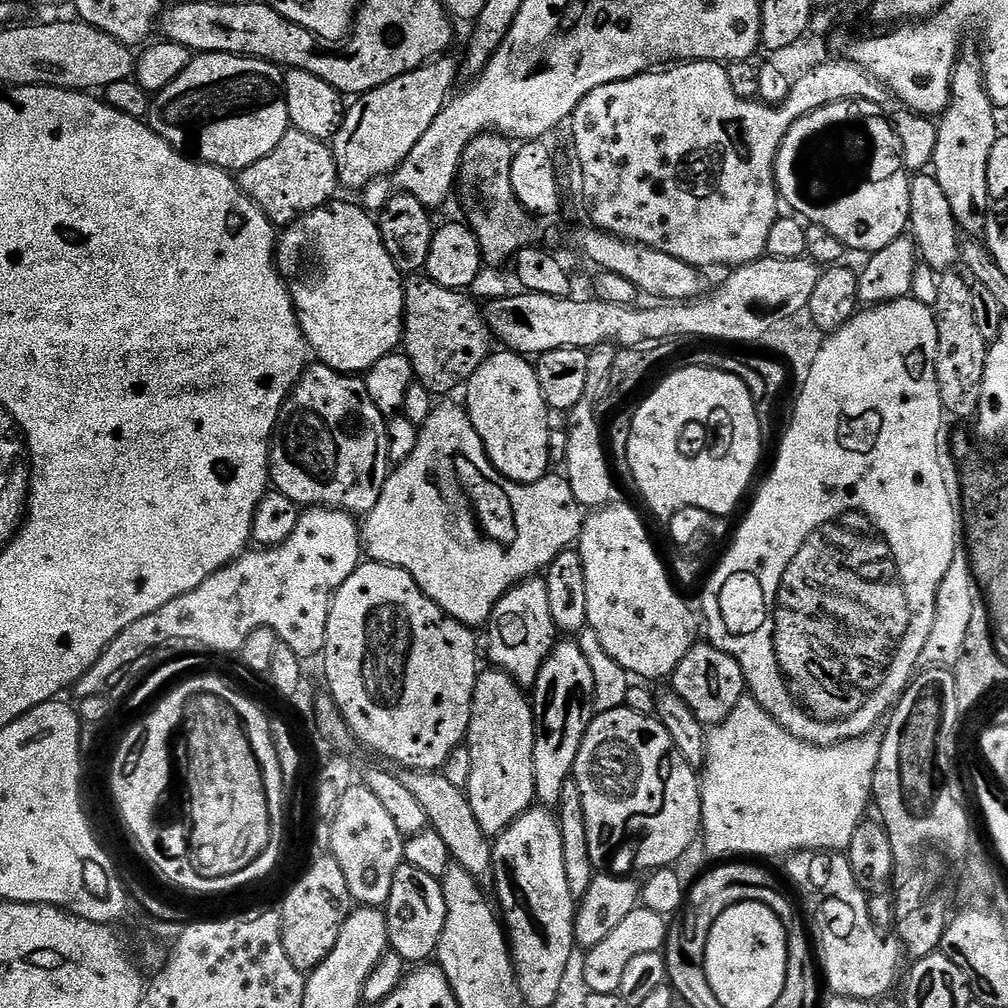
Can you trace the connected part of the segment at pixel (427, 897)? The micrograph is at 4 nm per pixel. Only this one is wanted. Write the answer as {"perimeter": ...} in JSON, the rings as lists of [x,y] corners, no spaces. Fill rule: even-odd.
{"perimeter":[[[401,864],[398,874],[394,874],[394,886],[390,886],[386,915],[391,951],[397,952],[412,966],[423,965],[435,957],[442,926],[446,926],[446,898],[437,877],[418,870],[418,866]]]}

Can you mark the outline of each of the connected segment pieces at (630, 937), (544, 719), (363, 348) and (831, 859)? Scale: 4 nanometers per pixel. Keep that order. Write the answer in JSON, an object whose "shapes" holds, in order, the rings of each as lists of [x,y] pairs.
{"shapes":[[[[643,906],[632,909],[603,942],[598,942],[598,946],[587,949],[583,953],[585,989],[598,994],[619,993],[622,978],[625,977],[630,962],[642,954],[658,952],[665,947],[669,925],[665,916],[654,914],[654,910]]],[[[561,639],[546,658],[530,692],[532,713],[536,719],[534,786],[537,801],[541,805],[559,805],[562,786],[573,779],[572,771],[578,750],[582,750],[582,738],[586,738],[586,730],[593,716],[597,715],[594,698],[593,671],[590,670],[584,653],[575,639]]],[[[329,202],[322,208],[315,208],[304,216],[299,216],[295,222],[287,225],[279,233],[278,243],[274,253],[276,267],[280,269],[280,277],[288,286],[288,292],[292,296],[292,305],[296,307],[296,317],[300,323],[300,329],[304,339],[308,341],[308,347],[314,353],[319,363],[333,368],[335,372],[346,372],[349,374],[363,374],[378,362],[378,358],[386,358],[391,352],[401,347],[404,335],[404,281],[405,277],[396,269],[390,254],[386,254],[386,246],[382,242],[379,223],[359,203],[336,204]]],[[[798,852],[787,857],[788,876],[804,899],[804,908],[813,916],[810,936],[814,941],[814,952],[818,957],[822,976],[828,979],[835,995],[850,1000],[871,1002],[884,996],[896,983],[901,983],[905,971],[906,949],[899,939],[883,940],[882,932],[876,928],[868,909],[869,893],[860,888],[858,873],[851,869],[851,862],[843,852]]]]}

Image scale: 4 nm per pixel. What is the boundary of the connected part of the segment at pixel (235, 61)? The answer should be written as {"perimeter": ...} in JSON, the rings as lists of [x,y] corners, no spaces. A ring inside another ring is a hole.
{"perimeter":[[[201,52],[193,55],[186,70],[182,70],[182,74],[178,74],[178,78],[174,78],[174,82],[170,82],[170,86],[166,86],[161,92],[155,93],[151,97],[146,122],[152,127],[154,134],[166,138],[166,142],[170,142],[172,148],[178,148],[185,154],[191,154],[195,159],[203,160],[206,164],[217,164],[227,172],[238,174],[246,166],[254,166],[254,162],[258,162],[258,158],[266,158],[270,154],[270,150],[274,150],[274,146],[278,146],[278,142],[282,142],[282,138],[290,131],[288,107],[284,97],[284,72],[277,65],[267,60],[257,60],[254,56],[235,56],[229,52]]]}

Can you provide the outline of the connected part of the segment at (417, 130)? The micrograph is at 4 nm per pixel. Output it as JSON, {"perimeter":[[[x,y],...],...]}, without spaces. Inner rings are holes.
{"perimeter":[[[445,54],[402,74],[374,90],[357,95],[347,105],[344,121],[330,141],[334,162],[338,166],[338,178],[346,189],[362,190],[370,182],[395,173],[396,169],[418,146],[418,138],[430,130],[430,122],[438,118],[453,95],[458,64]]]}

